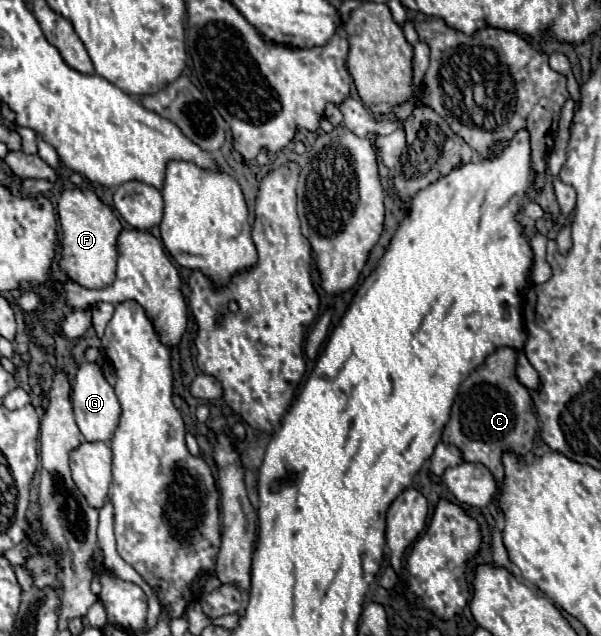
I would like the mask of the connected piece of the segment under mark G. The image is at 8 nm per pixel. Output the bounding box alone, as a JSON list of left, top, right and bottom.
[72,361,120,441]

